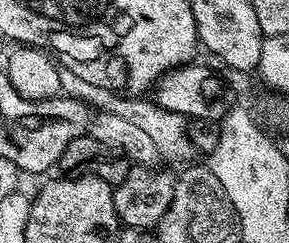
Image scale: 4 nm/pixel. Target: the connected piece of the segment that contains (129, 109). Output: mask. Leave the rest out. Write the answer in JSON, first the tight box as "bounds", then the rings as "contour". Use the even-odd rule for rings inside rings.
{"bounds":[58,66,195,163],"contour":[[[58,66],[58,71],[61,92],[66,98],[79,100],[96,112],[113,113],[117,117],[124,117],[127,121],[134,122],[134,126],[138,126],[140,130],[150,136],[150,140],[159,149],[164,160],[171,159],[185,163],[189,161],[187,159],[194,157],[195,150],[186,134],[187,121],[183,115],[175,113],[173,110],[163,109],[154,100],[147,101],[148,98],[145,97],[126,96],[105,89],[101,85],[94,85],[84,80],[83,77],[76,76],[71,69],[66,67]]]}

